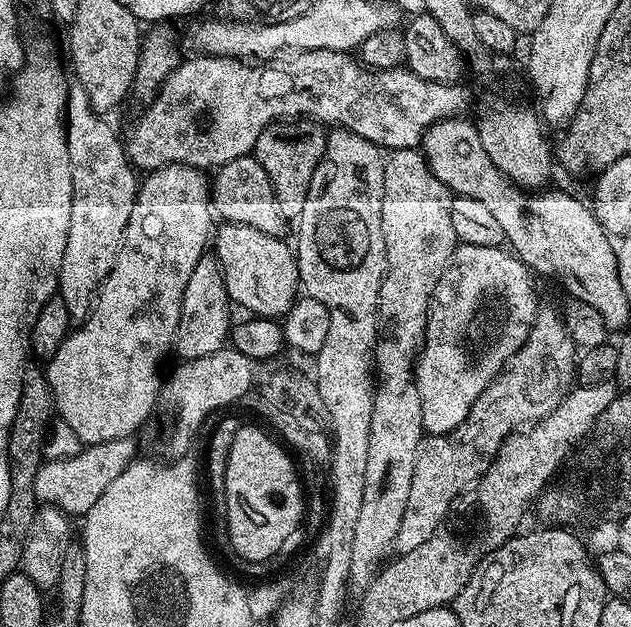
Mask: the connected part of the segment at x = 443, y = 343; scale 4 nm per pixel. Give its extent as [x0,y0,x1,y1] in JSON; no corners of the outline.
[415,245,539,435]

